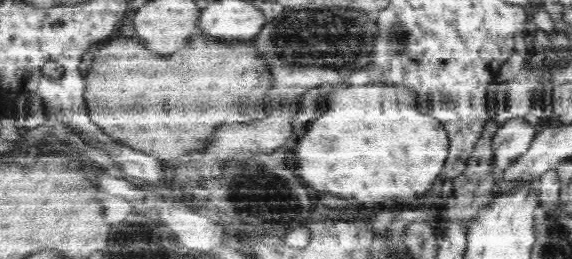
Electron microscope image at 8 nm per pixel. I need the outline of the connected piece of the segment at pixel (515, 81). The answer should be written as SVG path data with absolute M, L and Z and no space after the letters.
M523 68L512 80L498 82L496 93L496 120L503 124L505 118L511 116L525 116L529 112L529 88L537 88L540 76L535 70L528 71Z

